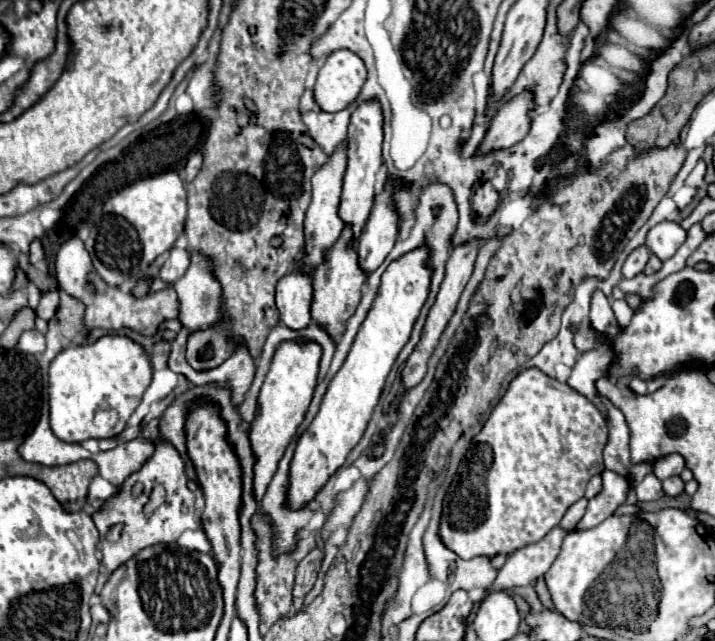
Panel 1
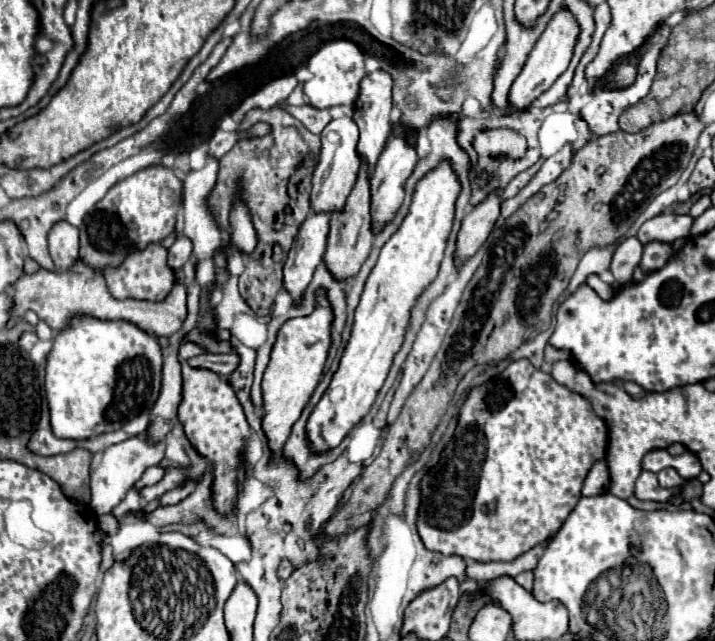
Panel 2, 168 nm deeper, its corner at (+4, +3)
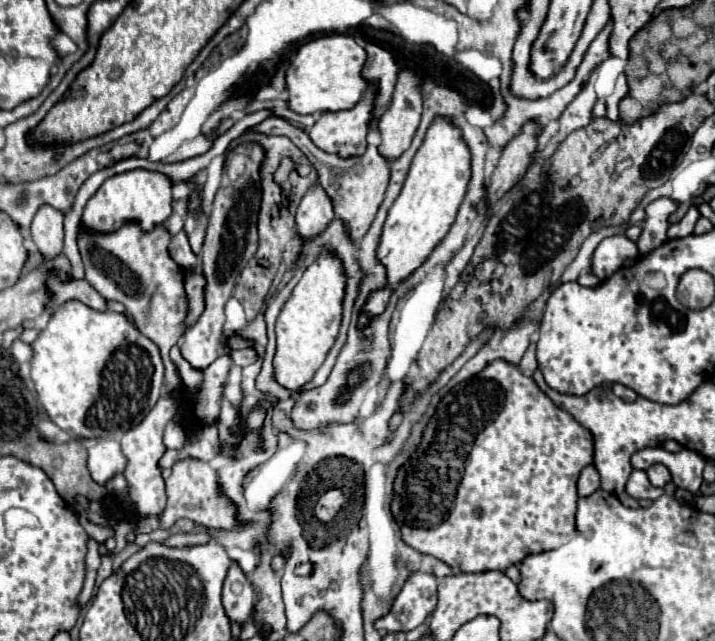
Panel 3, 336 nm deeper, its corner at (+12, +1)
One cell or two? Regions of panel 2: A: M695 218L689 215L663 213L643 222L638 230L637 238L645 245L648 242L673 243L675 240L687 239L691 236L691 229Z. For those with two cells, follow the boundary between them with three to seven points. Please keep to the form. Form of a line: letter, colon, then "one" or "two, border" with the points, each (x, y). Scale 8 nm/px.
A: one

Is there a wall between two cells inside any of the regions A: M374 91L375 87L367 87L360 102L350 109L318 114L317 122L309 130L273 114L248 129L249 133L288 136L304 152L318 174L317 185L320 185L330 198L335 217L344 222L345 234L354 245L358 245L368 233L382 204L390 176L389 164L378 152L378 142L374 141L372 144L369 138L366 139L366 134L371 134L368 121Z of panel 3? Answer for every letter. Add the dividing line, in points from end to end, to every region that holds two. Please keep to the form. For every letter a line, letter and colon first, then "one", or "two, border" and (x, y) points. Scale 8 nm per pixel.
A: two, border (308, 130), (308, 136), (315, 145), (341, 157), (359, 156), (368, 140)

